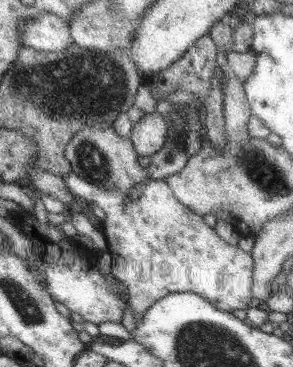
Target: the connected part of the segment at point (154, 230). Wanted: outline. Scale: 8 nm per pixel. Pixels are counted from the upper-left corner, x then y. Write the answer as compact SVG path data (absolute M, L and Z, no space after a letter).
M74 172L63 178L68 190L93 206L97 204L105 212L102 223L102 244L113 256L111 260L112 274L127 289L128 305L136 316L137 322L143 317L150 306L157 300L175 292L193 292L209 302L212 302L220 311L246 310L253 298L253 258L251 254L240 249L238 245L224 241L214 227L210 227L202 215L185 207L173 194L165 180L148 180L144 184L142 197L136 201L128 201L127 192L115 188L100 188L88 180L78 177Z

